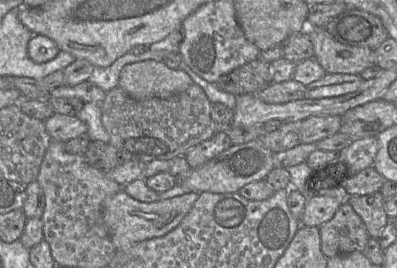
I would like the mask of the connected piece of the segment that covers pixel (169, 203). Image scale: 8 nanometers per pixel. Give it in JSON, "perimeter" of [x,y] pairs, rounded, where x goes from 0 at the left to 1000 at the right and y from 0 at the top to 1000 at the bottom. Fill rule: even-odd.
{"perimeter":[[[305,705],[267,739],[259,757],[259,817],[292,933],[320,933],[348,903],[406,884],[433,862],[481,784],[504,720],[474,716],[370,757],[338,743]]]}

